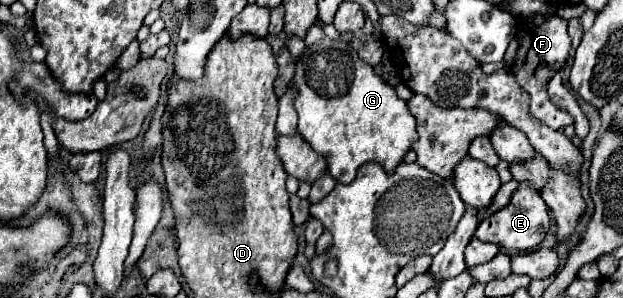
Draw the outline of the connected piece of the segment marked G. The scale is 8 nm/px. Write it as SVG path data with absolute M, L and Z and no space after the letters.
M324 38L306 46L302 56L296 58L296 72L288 84L294 92L294 108L298 112L298 132L302 138L326 158L332 178L340 184L354 180L356 170L366 162L378 162L386 172L392 172L400 162L404 152L410 150L412 140L416 140L416 120L408 112L404 100L396 96L396 90L374 74L374 68L360 60L358 52L346 38Z

